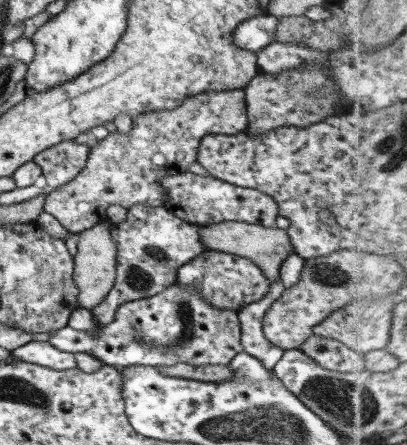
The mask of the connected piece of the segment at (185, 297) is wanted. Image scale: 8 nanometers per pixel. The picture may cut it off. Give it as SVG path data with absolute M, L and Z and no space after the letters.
M171 284L166 290L132 302L125 302L118 307L117 316L110 324L104 324L95 334L84 330L76 330L68 326L58 329L47 341L55 346L58 352L84 352L96 357L104 365L119 369L128 366L172 366L176 363L186 363L192 366L206 364L228 365L229 362L243 351L241 344L242 327L236 310L216 308L208 304L193 286Z

